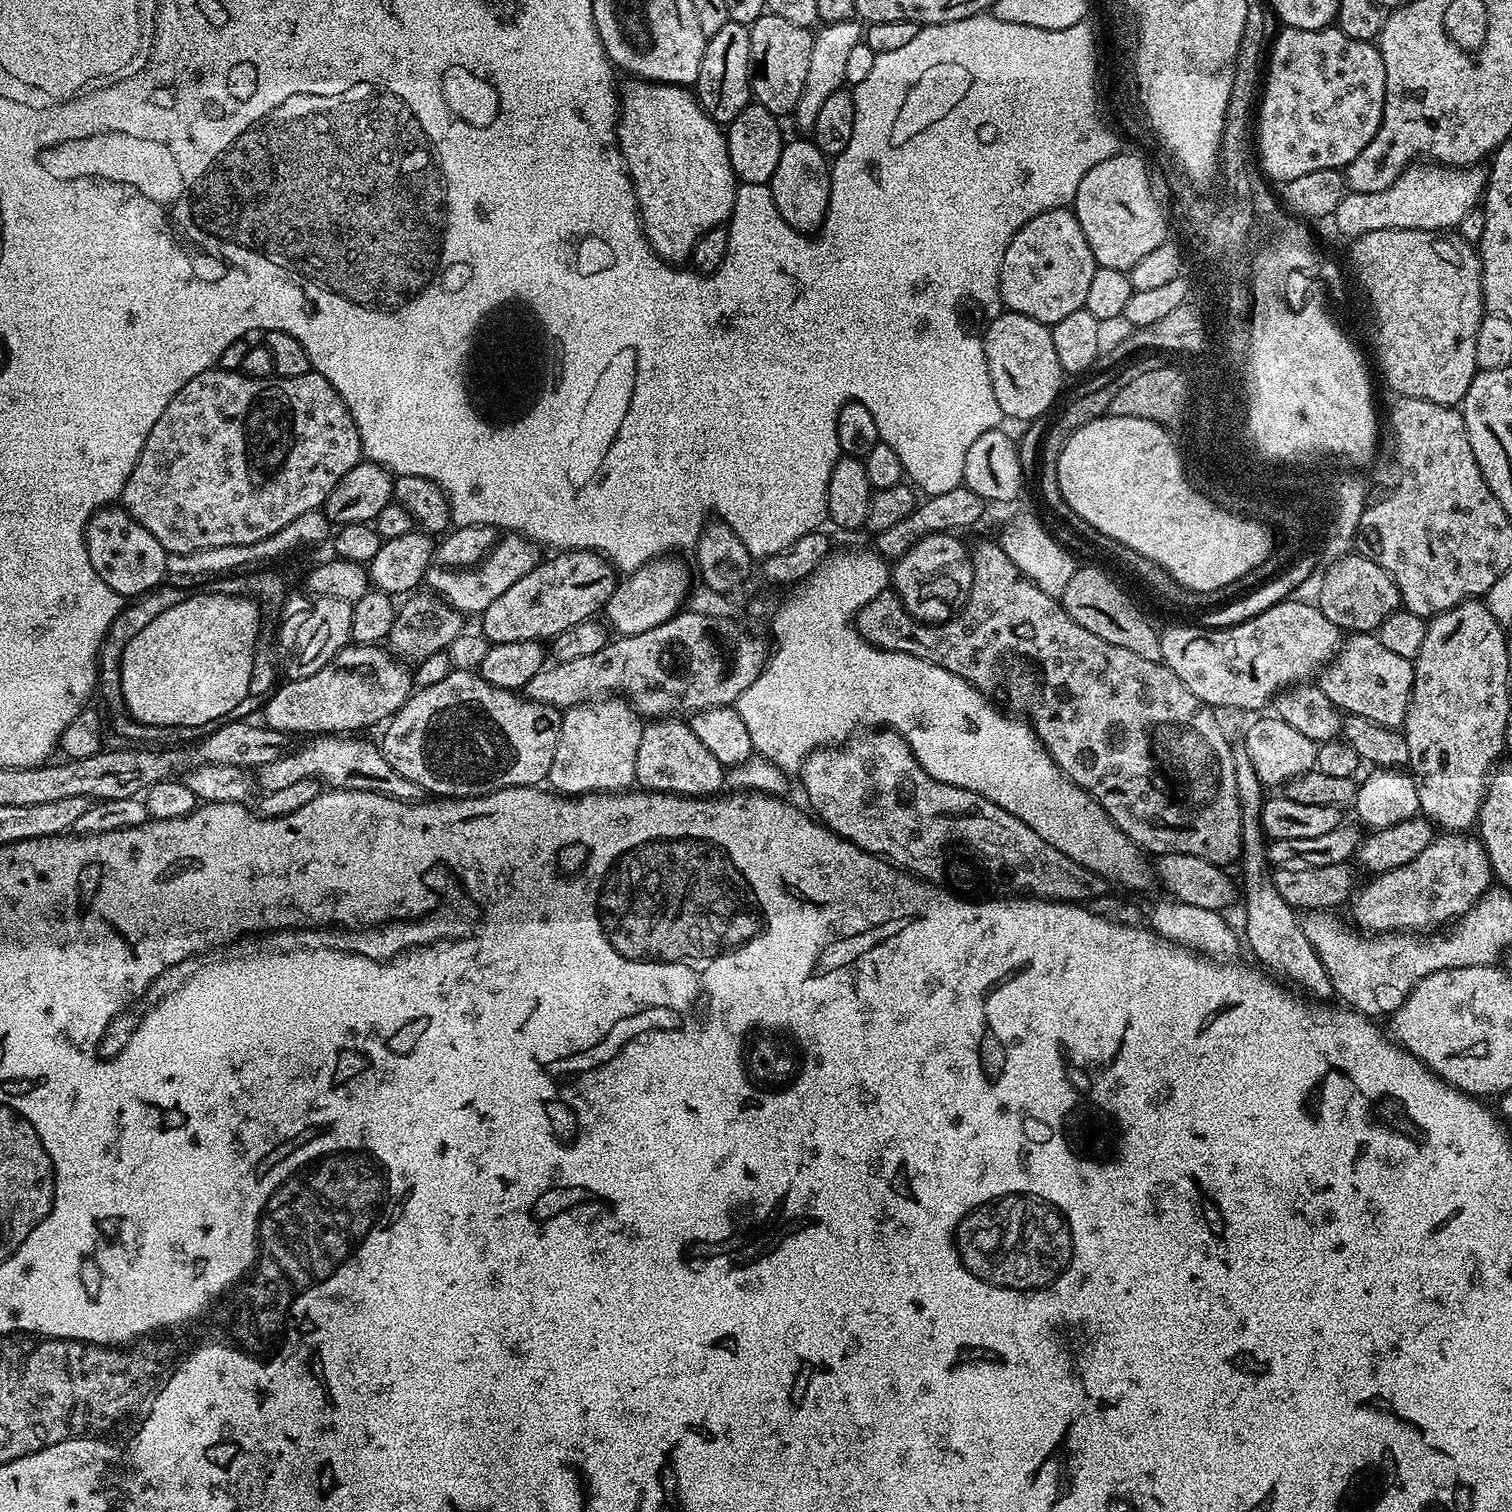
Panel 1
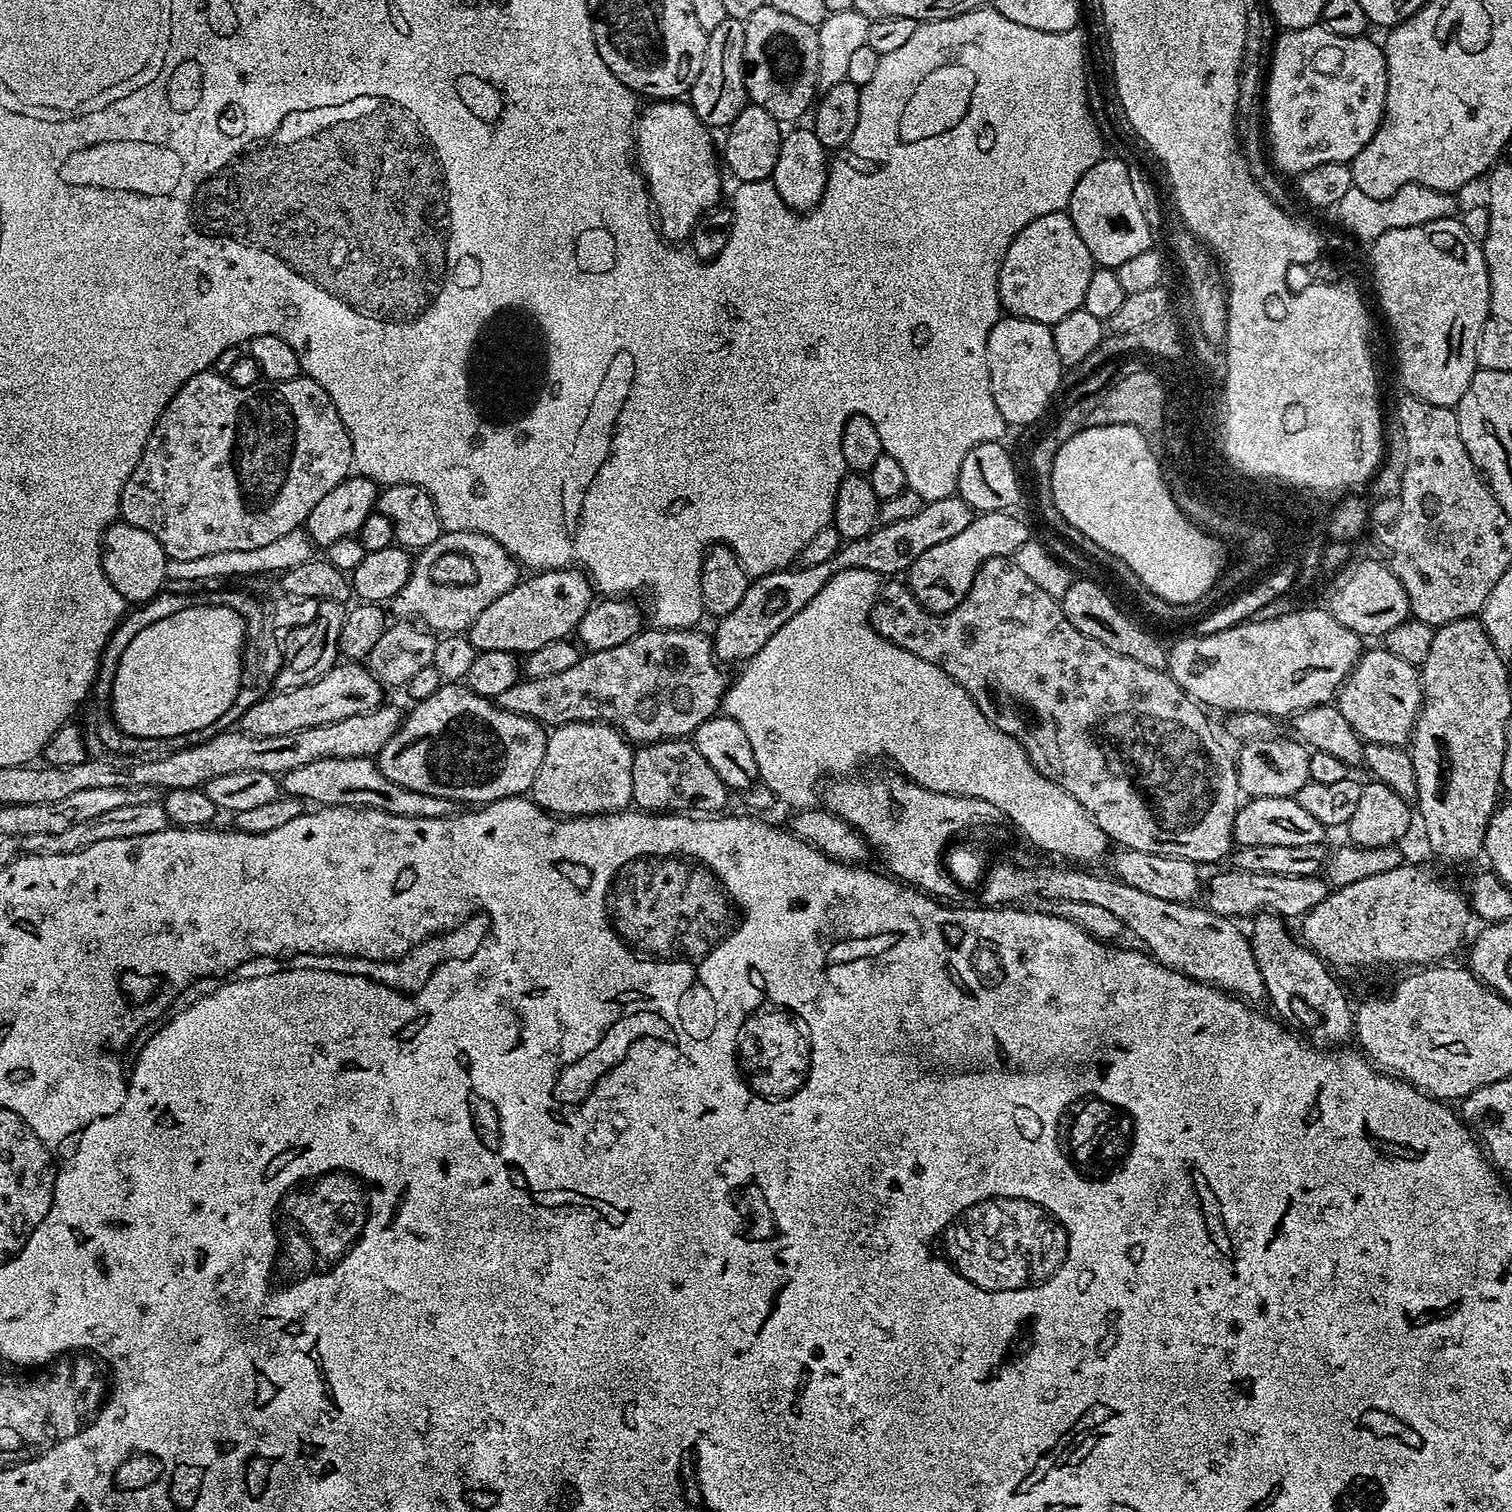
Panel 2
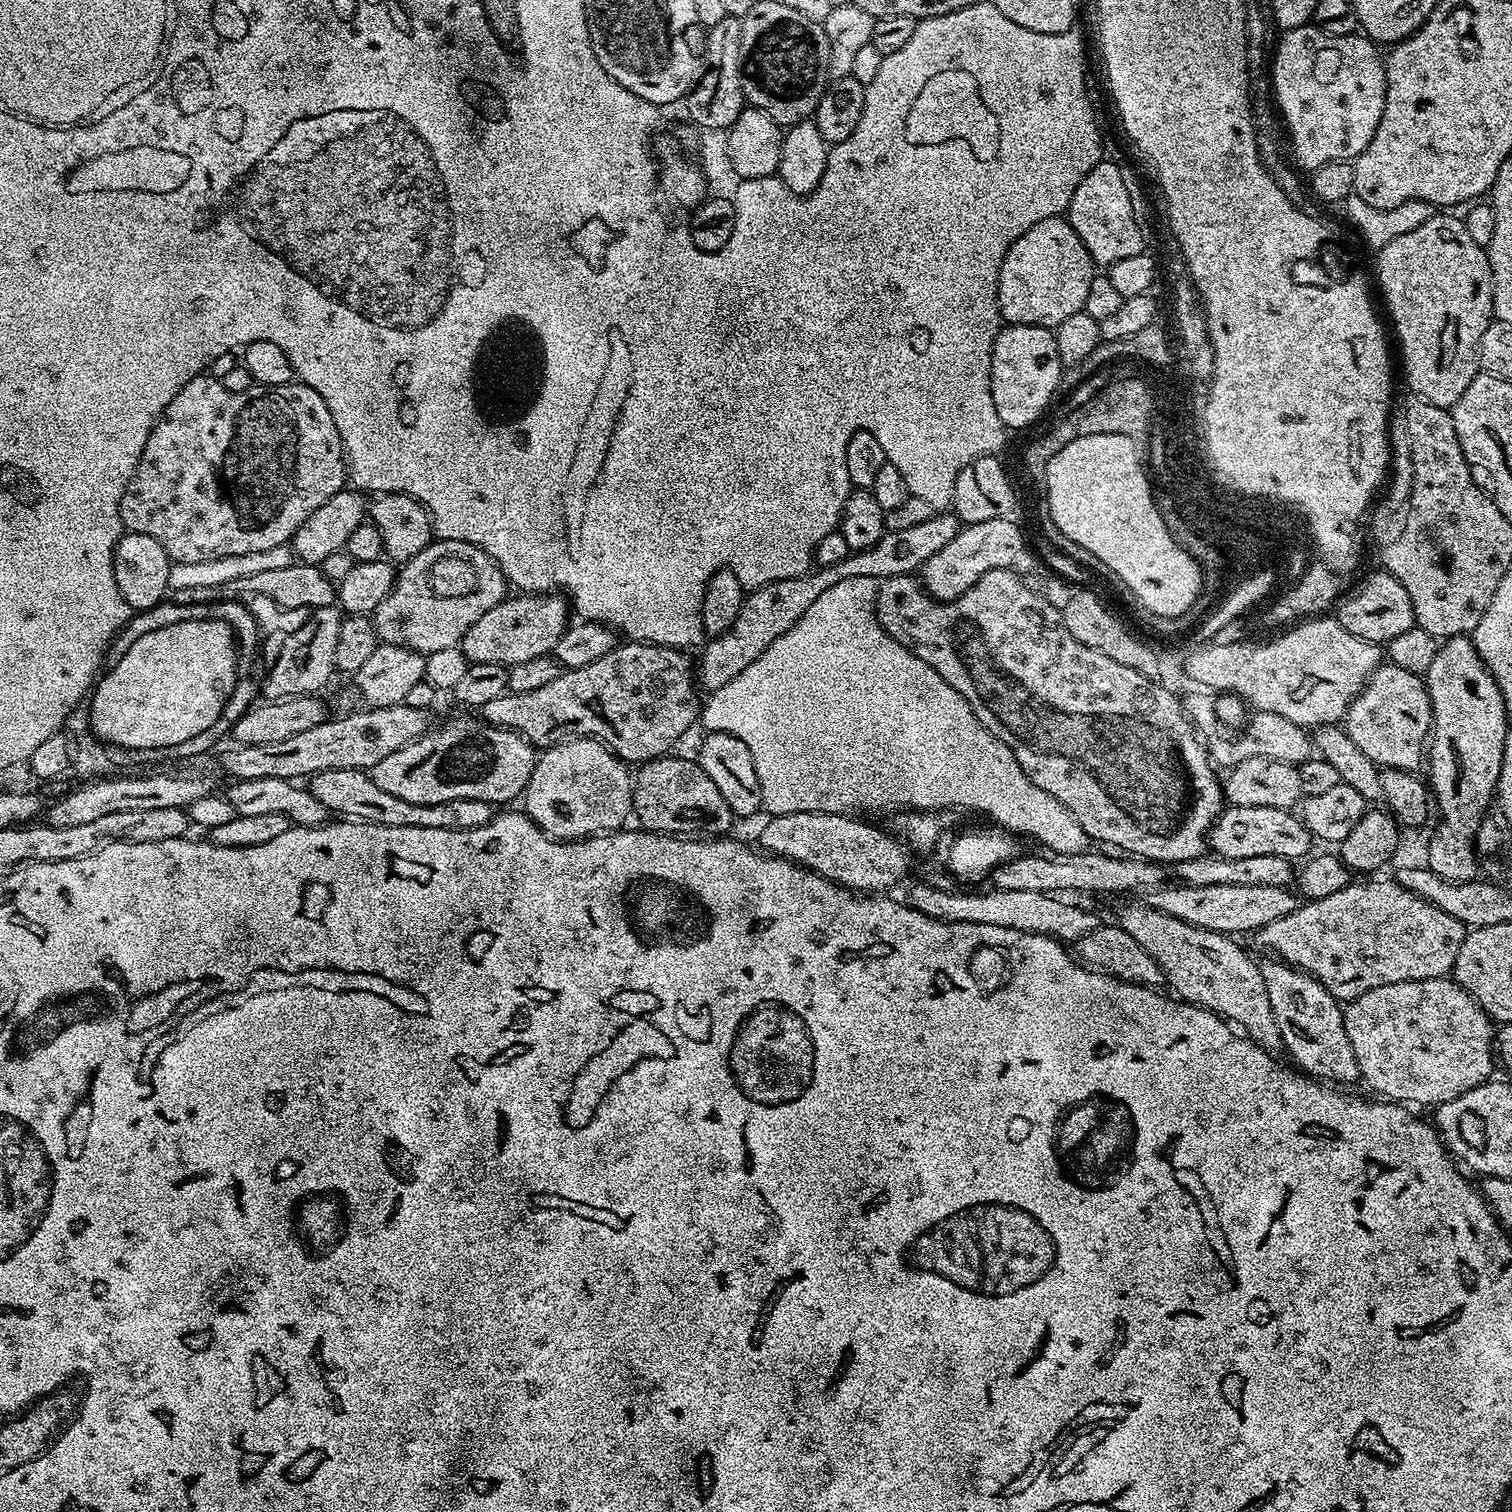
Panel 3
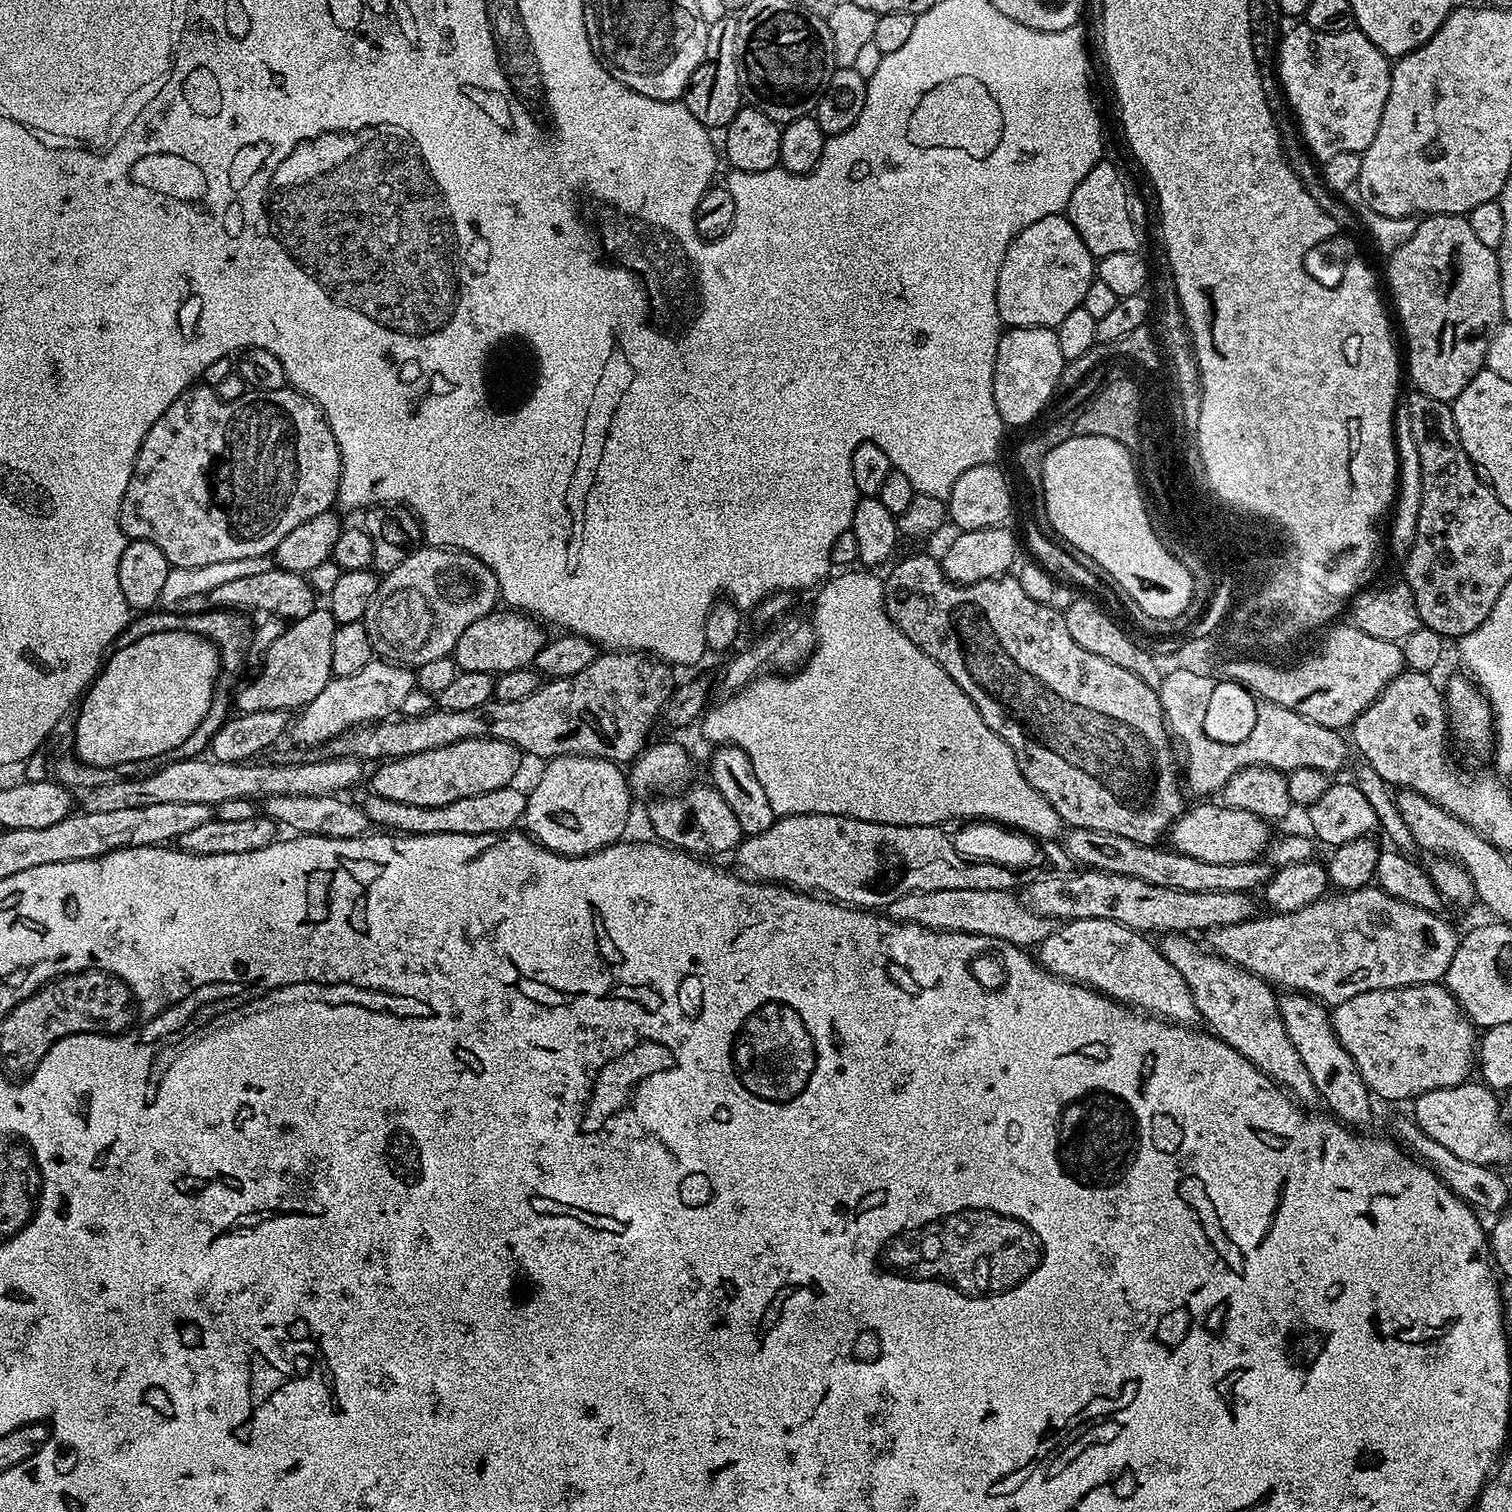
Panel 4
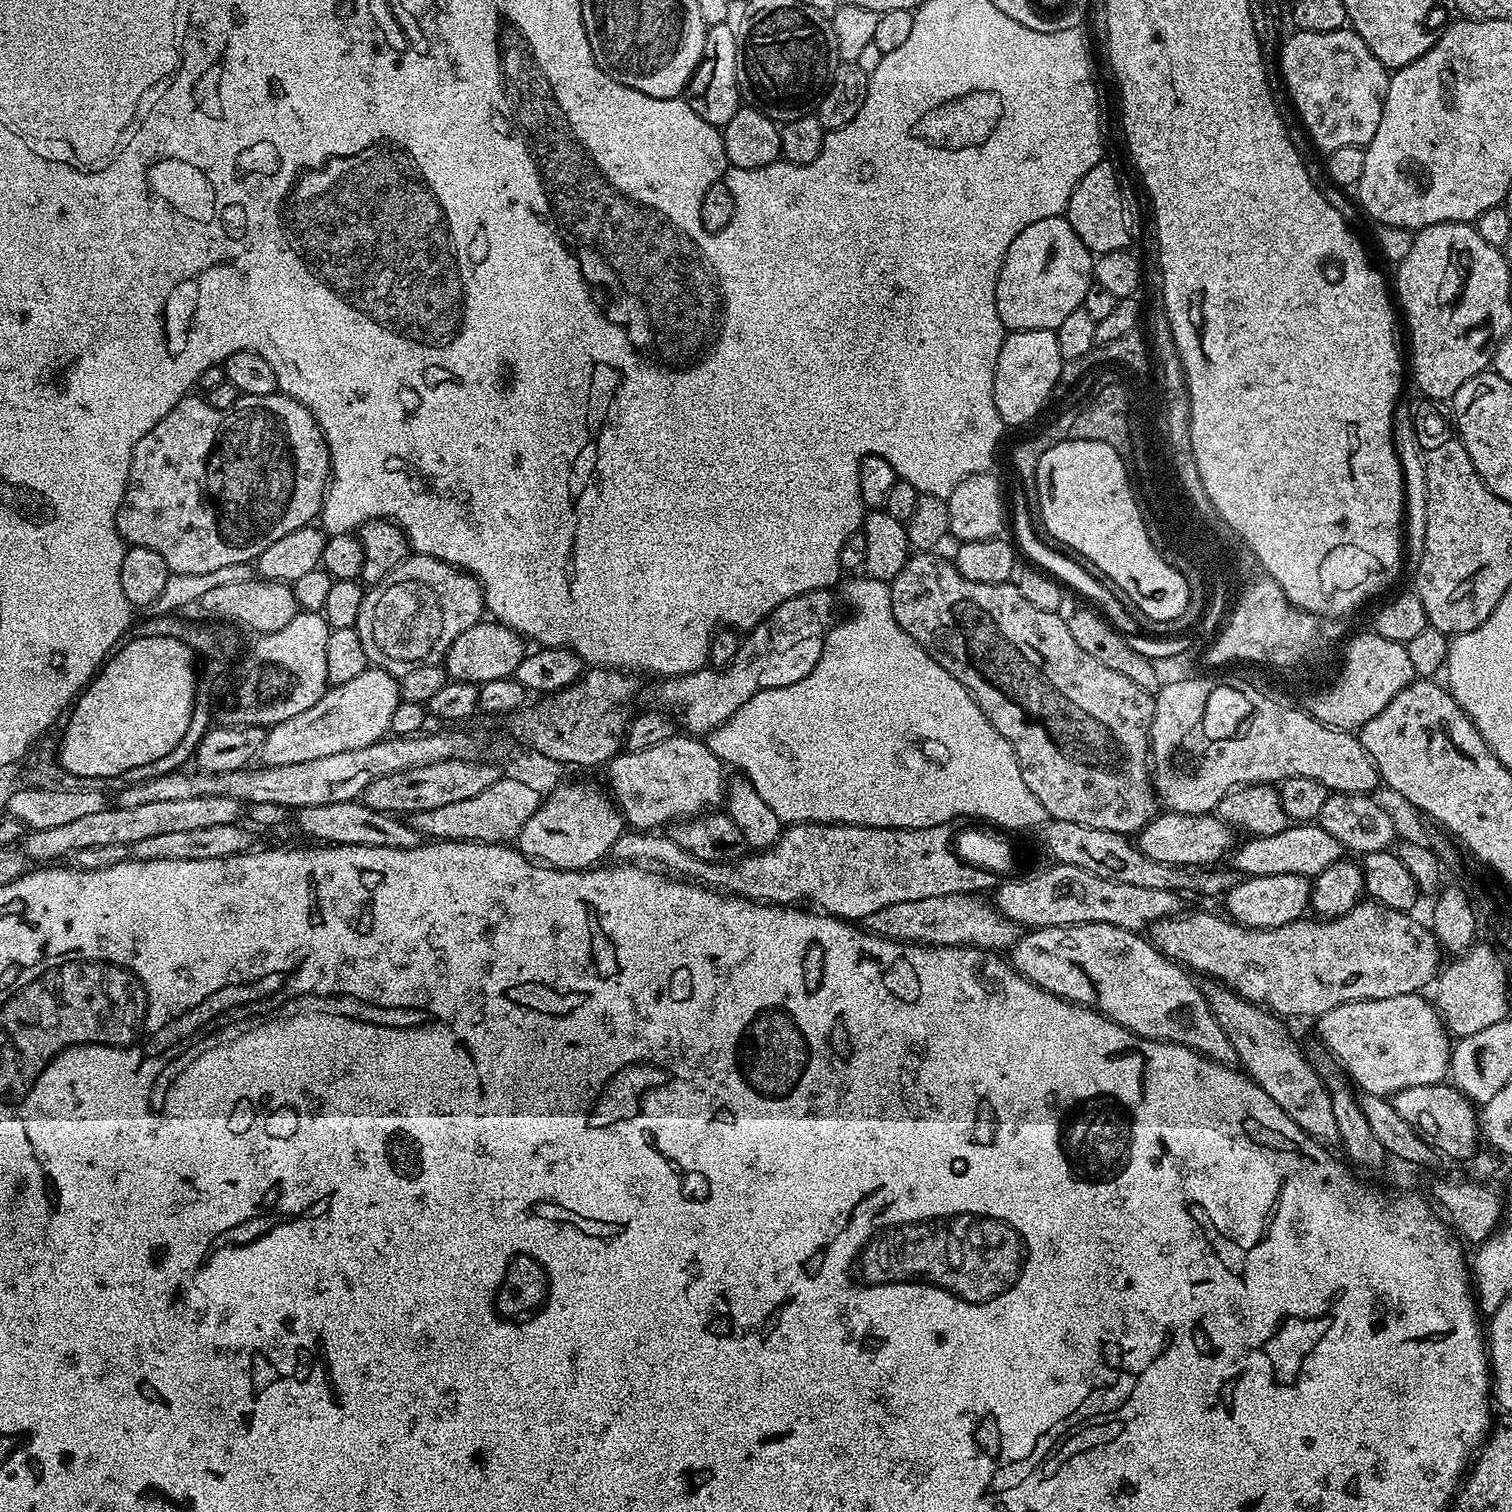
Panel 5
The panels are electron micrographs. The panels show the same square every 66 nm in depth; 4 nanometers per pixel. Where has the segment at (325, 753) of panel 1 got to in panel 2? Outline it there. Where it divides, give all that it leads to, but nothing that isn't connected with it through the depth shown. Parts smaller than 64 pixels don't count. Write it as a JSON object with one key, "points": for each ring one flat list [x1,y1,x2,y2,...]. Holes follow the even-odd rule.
{"points":[[363,756,362,758,322,758,321,760,315,760,310,762,306,766,298,766,298,770,290,770,289,772,283,773,282,776,282,788,287,795,295,796,301,801,309,802,313,800,313,805,316,806,343,806,346,808,377,808,383,812,390,813,391,816,405,816,406,818,442,818,443,816,453,815,457,811,457,801,447,800,446,798,438,798,434,794,422,794,418,790,406,790,402,786,398,786,394,782,390,782,390,778,386,778,386,774,382,774,379,763,375,759]]}

